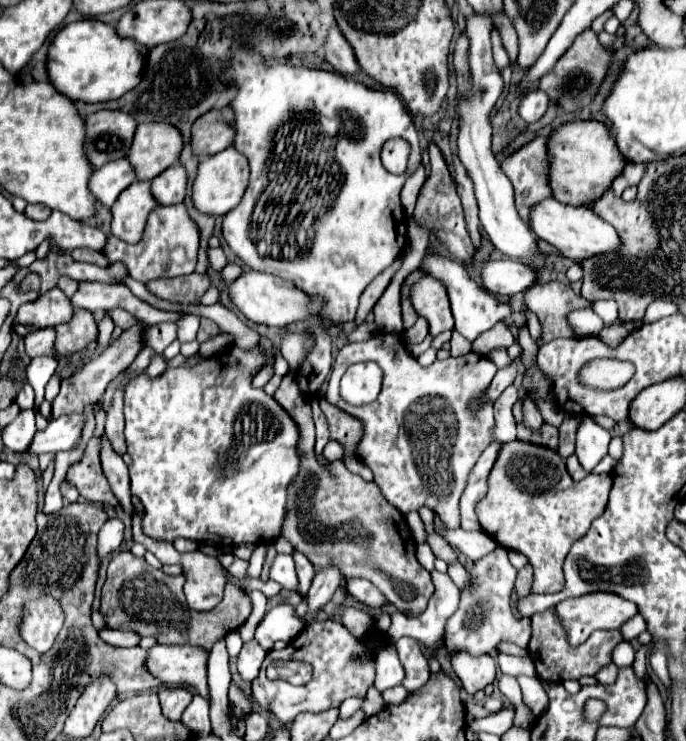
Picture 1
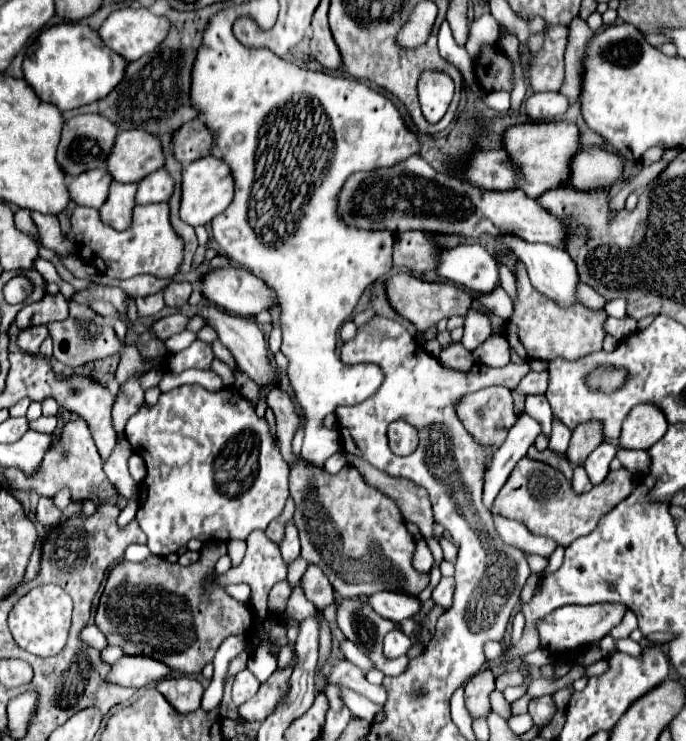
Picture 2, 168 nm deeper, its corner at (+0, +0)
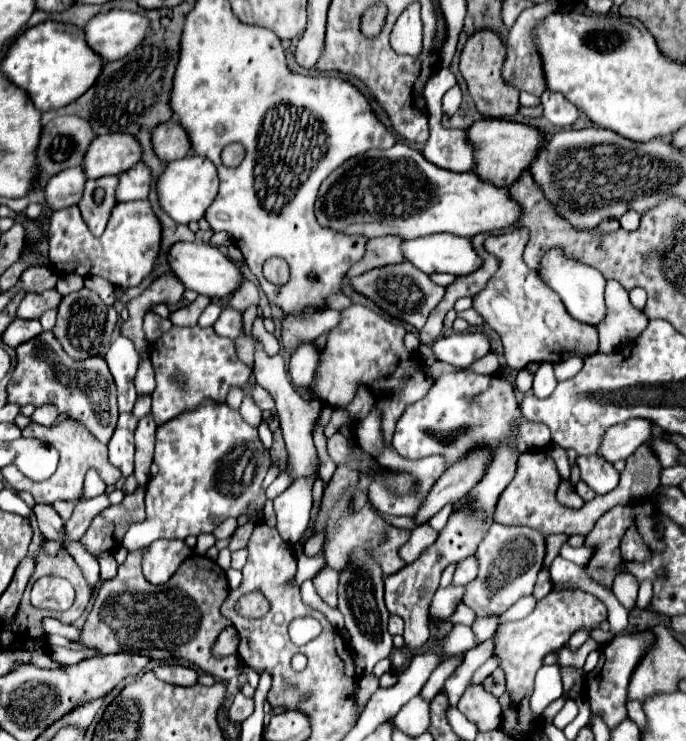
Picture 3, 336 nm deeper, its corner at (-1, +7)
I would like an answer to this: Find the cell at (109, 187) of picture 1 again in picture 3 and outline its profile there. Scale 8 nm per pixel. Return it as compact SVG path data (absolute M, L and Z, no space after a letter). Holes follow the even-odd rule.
M67 168L45 184L45 198L51 210L61 210L71 204L79 204L81 192L85 190L85 170Z

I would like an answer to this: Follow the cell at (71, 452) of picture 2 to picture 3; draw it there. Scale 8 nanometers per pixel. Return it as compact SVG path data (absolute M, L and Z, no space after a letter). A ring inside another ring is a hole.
M69 416L63 418L61 422L53 424L53 426L41 426L41 424L31 422L27 428L23 428L23 436L35 436L35 438L43 440L45 444L55 446L59 450L59 454L61 454L57 472L49 480L43 480L43 482L33 482L29 478L25 478L15 466L1 468L1 474L3 474L5 482L15 492L21 492L21 490L29 492L35 498L37 504L53 504L55 500L79 502L81 496L83 496L83 480L85 480L85 474L89 472L89 468L95 468L99 472L99 476L103 478L107 488L115 486L115 482L121 478L121 472L115 466L111 466L109 460L107 460L107 446L101 444L83 424L77 424L77 420L69 420Z

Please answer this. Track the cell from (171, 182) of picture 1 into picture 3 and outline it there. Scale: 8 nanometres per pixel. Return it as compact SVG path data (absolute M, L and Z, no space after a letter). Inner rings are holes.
M135 164L131 170L123 172L119 176L117 186L117 200L129 202L129 200L143 200L151 192L151 168L145 164Z

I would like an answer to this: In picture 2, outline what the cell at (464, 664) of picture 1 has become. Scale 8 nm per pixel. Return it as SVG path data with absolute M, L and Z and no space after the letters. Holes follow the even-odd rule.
M492 671L476 673L466 685L464 685L464 699L466 709L472 719L486 719L490 713L490 693L494 691L494 675Z

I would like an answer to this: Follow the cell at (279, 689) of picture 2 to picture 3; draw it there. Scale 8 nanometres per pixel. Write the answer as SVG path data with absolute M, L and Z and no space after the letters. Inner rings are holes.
M241 692L235 696L231 708L229 708L229 720L233 722L243 722L245 718L249 718L255 710L255 704L253 704L253 698L245 698Z

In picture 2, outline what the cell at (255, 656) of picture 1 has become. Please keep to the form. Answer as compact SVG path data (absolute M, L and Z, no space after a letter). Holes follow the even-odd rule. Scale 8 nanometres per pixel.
M244 669L234 677L234 687L232 687L232 699L236 705L242 705L244 701L248 701L252 695L256 695L260 683L256 681L256 677Z

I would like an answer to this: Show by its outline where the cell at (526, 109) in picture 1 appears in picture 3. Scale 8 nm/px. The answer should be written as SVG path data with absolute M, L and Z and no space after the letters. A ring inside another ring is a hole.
M545 90L541 96L541 106L543 116L555 126L569 126L579 118L577 106L569 104L569 100L565 100L565 96L561 96L559 92Z

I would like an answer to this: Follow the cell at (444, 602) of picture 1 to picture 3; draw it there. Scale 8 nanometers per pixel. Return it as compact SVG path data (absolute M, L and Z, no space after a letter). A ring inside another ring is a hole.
M473 556L457 562L457 570L453 574L453 586L465 586L467 582L471 582L477 576L477 560Z

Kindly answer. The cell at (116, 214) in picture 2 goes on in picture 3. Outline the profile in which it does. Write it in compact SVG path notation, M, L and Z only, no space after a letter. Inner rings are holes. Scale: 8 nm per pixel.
M103 176L85 184L85 194L79 202L81 214L95 236L101 236L109 216L117 204L117 176Z

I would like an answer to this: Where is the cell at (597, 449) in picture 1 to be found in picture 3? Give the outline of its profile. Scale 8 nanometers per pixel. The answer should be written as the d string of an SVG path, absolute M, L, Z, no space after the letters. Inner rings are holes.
M579 456L577 464L581 468L581 480L585 480L597 494L611 492L619 482L619 472L601 456Z

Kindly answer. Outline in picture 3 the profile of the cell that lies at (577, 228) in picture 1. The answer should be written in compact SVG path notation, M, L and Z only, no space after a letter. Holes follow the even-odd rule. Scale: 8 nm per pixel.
M397 142L389 150L369 150L361 156L347 160L339 166L327 180L321 184L317 202L315 202L317 220L323 226L329 226L337 232L345 234L363 234L367 238L377 236L401 236L403 240L429 236L437 232L449 232L455 236L473 238L481 232L495 232L505 228L515 228L521 220L521 208L517 202L509 198L509 188L497 188L481 180L475 172L449 172L445 168L437 168L429 164L419 150L409 148L407 144Z

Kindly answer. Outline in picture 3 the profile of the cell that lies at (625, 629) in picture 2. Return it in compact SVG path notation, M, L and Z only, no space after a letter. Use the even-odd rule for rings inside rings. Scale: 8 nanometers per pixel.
M621 574L615 578L615 584L613 584L613 594L617 596L617 600L621 602L621 606L625 610L631 610L635 606L635 600L637 600L637 588L639 584L635 584L637 580L629 574Z

